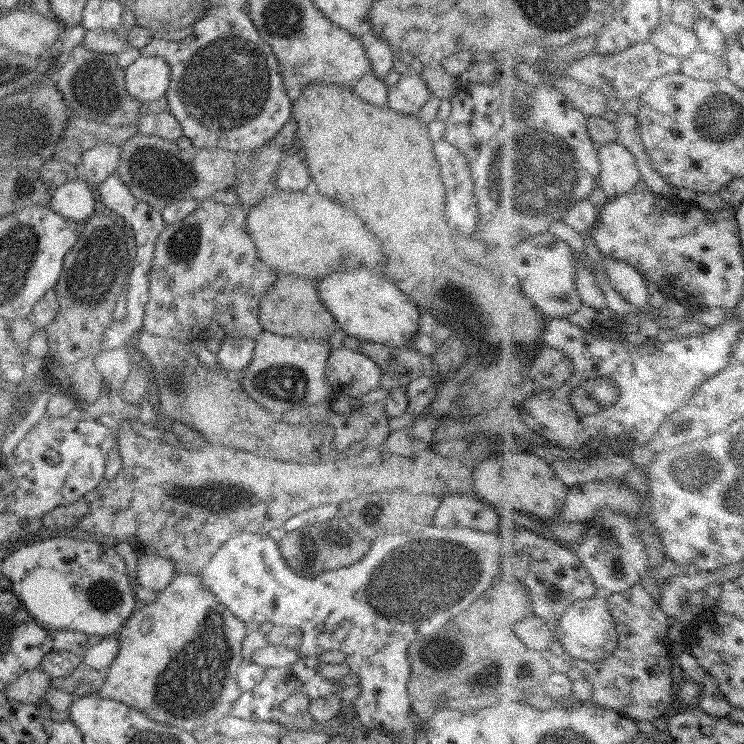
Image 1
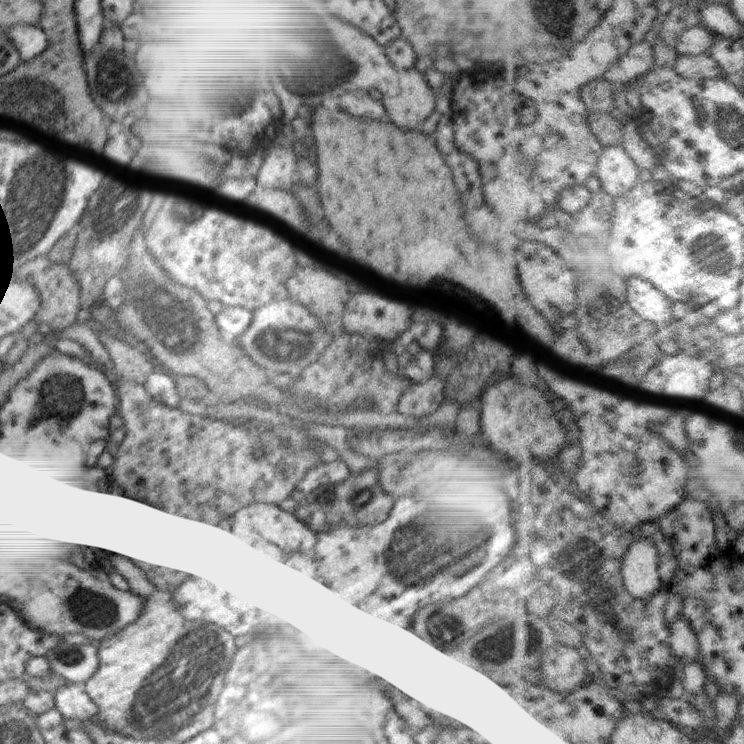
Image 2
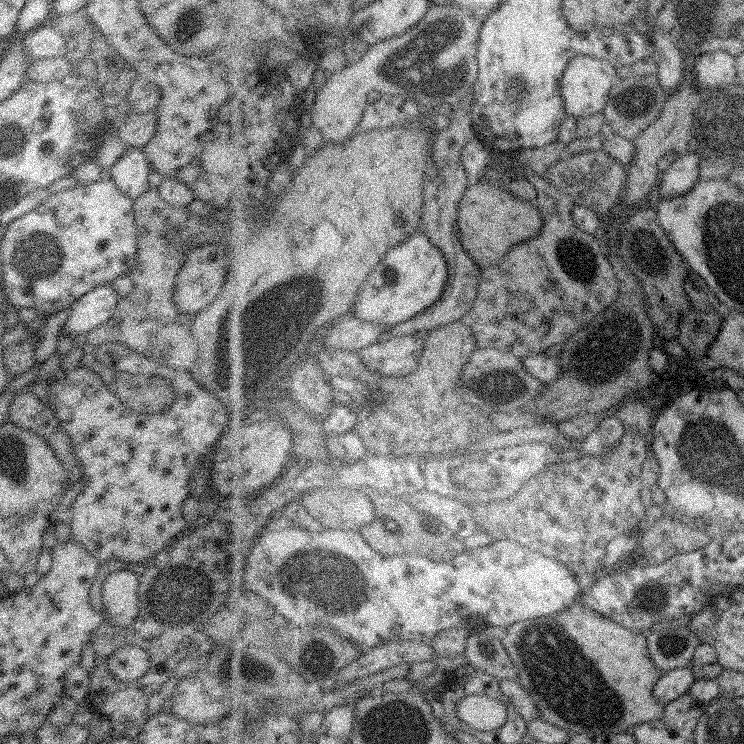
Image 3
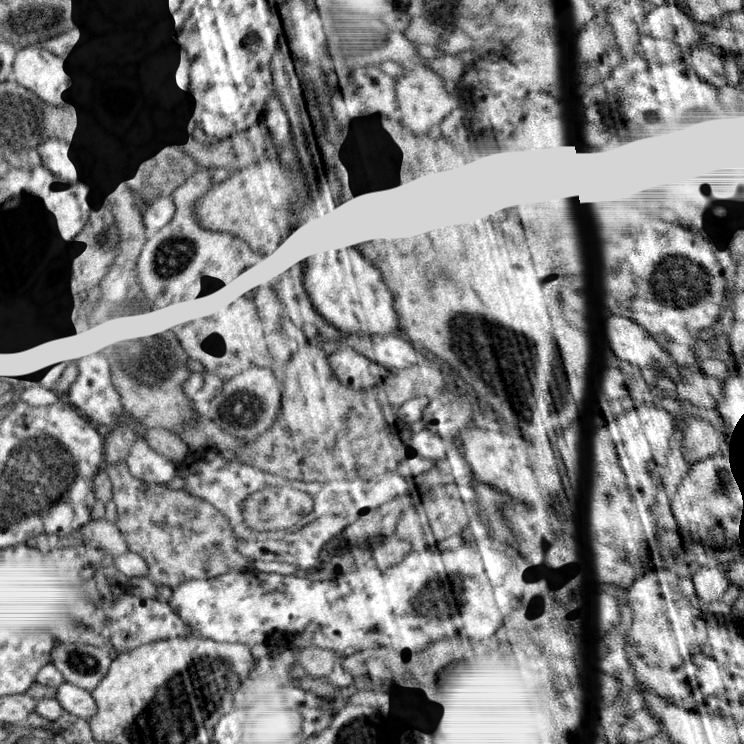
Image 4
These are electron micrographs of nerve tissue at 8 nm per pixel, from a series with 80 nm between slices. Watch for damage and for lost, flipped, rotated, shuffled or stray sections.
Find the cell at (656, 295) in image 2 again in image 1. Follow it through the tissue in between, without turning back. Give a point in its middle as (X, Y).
(631, 283)

